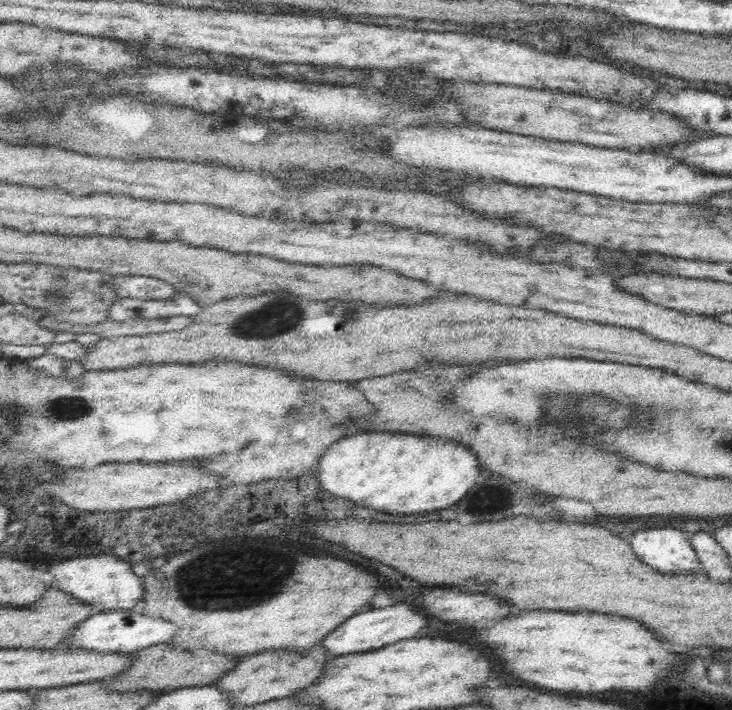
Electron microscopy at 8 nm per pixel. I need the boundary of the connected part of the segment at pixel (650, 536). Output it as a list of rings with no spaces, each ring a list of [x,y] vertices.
[[[652,528],[636,532],[628,544],[640,562],[658,570],[660,574],[698,572],[702,566],[688,540],[680,530]]]

